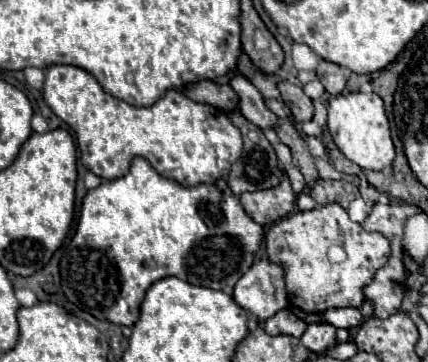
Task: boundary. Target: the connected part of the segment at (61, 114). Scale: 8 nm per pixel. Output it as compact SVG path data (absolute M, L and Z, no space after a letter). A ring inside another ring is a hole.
M49 66L45 68L45 86L43 86L43 98L49 104L49 108L55 112L57 118L61 118L65 124L71 126L77 138L77 146L81 150L81 164L91 170L95 176L103 180L121 178L129 172L131 160L135 156L143 156L151 162L151 166L165 178L177 180L185 186L195 184L213 184L217 178L225 178L229 174L231 164L241 156L243 140L239 130L231 124L225 112L209 106L209 104L197 104L189 100L181 90L167 90L163 98L159 98L153 106L135 108L129 106L123 100L113 98L111 94L103 92L103 88L97 84L97 80L77 66Z

